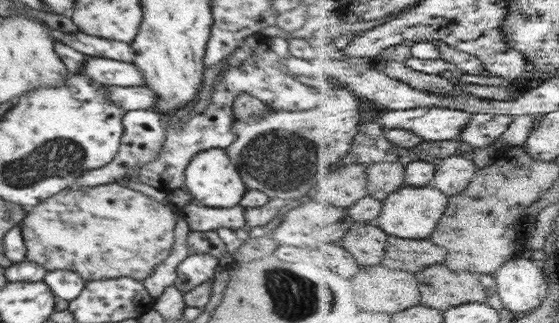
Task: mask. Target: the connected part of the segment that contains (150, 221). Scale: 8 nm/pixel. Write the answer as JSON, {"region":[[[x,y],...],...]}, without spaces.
{"region":[[[115,182],[93,187],[81,187],[81,189],[65,189],[28,209],[25,218],[22,220],[21,241],[25,247],[27,247],[27,252],[25,252],[26,260],[40,264],[48,271],[71,269],[71,271],[79,273],[85,282],[90,280],[121,278],[123,276],[143,281],[147,276],[153,274],[153,268],[155,268],[155,266],[161,262],[165,262],[167,256],[171,254],[171,248],[173,248],[173,242],[175,240],[175,226],[177,226],[177,220],[177,214],[175,214],[175,210],[173,211],[172,206],[163,205],[163,203],[155,201],[153,198],[140,191],[133,190],[125,185],[119,186],[119,182]]]}

